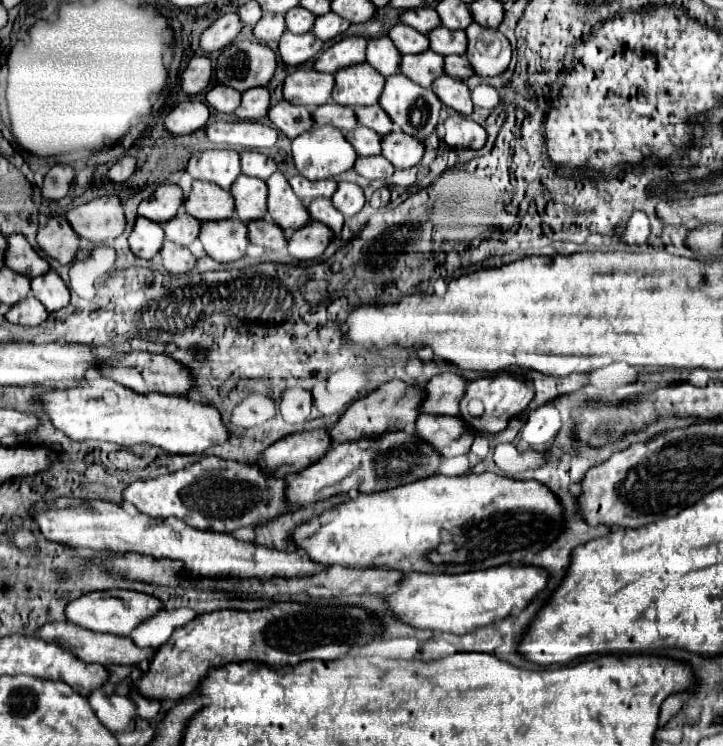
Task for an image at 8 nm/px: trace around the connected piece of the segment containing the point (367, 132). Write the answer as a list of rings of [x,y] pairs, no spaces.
[[[359,125],[347,133],[347,139],[357,149],[359,155],[379,155],[381,153],[381,137],[373,129]]]

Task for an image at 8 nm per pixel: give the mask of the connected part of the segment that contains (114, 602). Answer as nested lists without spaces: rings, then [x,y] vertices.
[[[105,589],[105,591],[93,591],[87,595],[81,595],[79,599],[71,601],[67,605],[67,619],[71,623],[77,623],[81,627],[101,631],[101,633],[113,633],[113,635],[129,635],[135,631],[143,621],[155,617],[163,605],[159,605],[159,599],[153,595],[145,595],[131,589]]]

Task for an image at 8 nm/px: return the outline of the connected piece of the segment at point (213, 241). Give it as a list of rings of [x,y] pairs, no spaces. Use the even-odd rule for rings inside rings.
[[[231,217],[225,221],[203,223],[199,239],[207,255],[219,263],[241,259],[249,247],[247,225],[239,221],[237,217]]]

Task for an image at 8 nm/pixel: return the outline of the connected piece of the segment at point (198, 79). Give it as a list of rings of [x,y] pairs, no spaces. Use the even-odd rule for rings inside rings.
[[[193,57],[187,65],[187,69],[181,75],[181,85],[187,95],[197,95],[203,93],[213,77],[213,63],[209,57]]]

